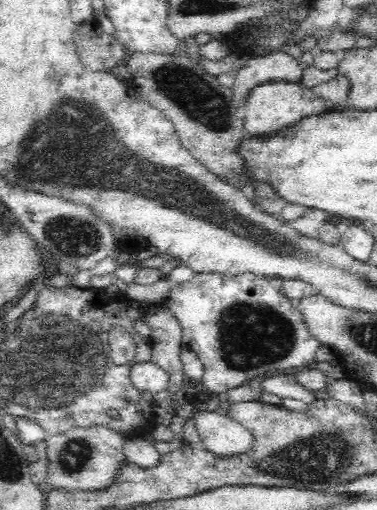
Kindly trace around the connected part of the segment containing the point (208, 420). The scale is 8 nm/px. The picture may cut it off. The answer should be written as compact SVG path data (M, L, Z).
M214 411L192 416L200 435L200 446L216 455L244 453L252 445L252 434L242 424Z

